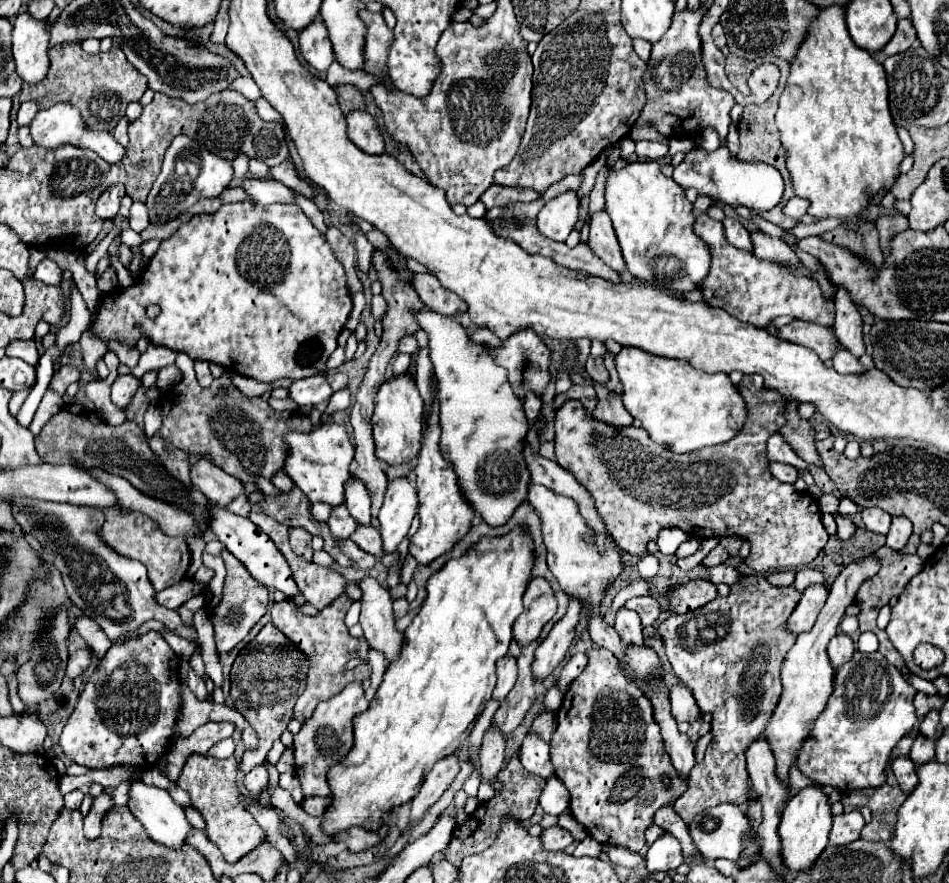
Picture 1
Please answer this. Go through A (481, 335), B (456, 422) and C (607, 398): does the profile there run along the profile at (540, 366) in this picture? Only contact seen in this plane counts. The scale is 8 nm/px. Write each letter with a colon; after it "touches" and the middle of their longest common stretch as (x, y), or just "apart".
A: touches (494, 347)
B: touches (504, 368)
C: apart

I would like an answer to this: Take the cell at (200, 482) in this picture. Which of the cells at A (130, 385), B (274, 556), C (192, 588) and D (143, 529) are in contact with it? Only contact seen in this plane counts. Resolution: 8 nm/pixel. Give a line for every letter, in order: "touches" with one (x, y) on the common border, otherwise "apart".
A: apart
B: touches (218, 505)
C: apart
D: apart

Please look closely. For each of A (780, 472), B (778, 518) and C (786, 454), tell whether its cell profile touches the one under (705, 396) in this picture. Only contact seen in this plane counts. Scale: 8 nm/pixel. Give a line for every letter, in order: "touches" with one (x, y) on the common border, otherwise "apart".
A: apart
B: touches (705, 446)
C: apart

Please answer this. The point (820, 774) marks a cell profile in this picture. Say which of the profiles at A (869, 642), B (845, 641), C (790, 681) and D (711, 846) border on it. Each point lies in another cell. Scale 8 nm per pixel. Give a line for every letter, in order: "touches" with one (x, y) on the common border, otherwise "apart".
A: touches (866, 652)
B: touches (847, 660)
C: touches (819, 716)
D: apart

